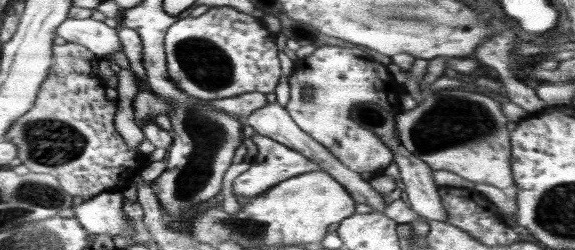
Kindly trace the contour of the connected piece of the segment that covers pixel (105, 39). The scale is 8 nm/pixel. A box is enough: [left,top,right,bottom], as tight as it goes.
[56,16,122,59]

